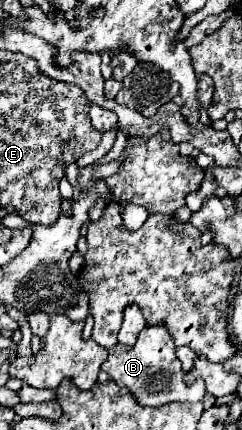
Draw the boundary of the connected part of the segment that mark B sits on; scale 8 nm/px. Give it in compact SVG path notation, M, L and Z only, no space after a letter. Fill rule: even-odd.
M165 324L145 326L133 346L125 346L125 344L117 342L107 352L109 352L109 356L103 362L103 370L121 388L129 388L133 398L143 406L163 406L173 400L175 402L197 402L205 394L205 390L201 390L201 384L187 386L183 382L185 372L181 368L181 362L175 356L175 344L173 344ZM161 372L167 374L167 380L157 380L157 374L161 374Z

